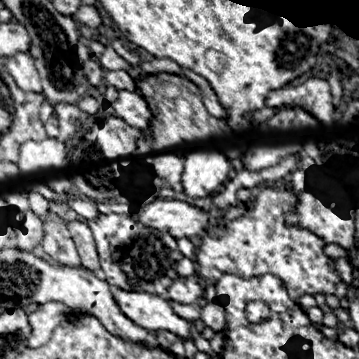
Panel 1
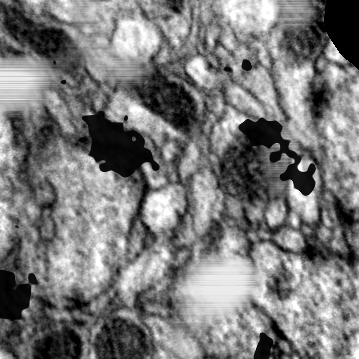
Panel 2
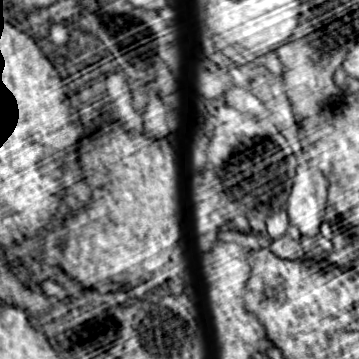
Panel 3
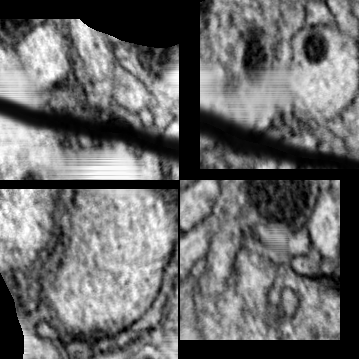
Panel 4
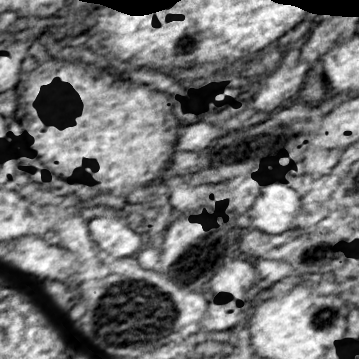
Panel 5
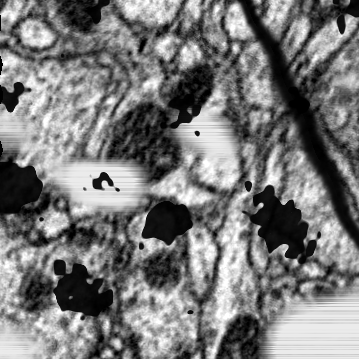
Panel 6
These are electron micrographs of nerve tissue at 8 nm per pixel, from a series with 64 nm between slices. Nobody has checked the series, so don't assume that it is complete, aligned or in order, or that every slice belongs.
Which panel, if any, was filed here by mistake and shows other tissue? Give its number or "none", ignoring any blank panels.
none

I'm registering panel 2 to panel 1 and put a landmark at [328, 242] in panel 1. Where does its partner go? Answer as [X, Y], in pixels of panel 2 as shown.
[213, 348]

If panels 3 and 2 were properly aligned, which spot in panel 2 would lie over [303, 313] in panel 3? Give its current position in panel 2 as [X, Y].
[307, 303]

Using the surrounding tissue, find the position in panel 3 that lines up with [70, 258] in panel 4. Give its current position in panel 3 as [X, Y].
[78, 216]

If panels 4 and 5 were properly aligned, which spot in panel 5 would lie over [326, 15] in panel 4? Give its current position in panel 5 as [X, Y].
[358, 330]

